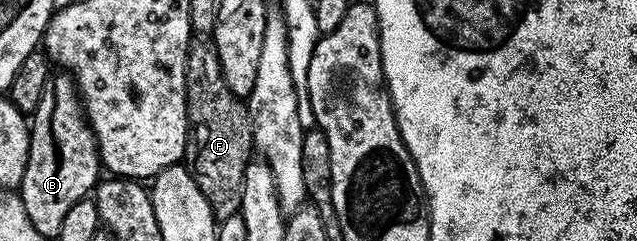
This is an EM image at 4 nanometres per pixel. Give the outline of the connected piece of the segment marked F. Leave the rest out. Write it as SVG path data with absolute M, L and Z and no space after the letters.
M194 34L187 52L186 117L188 119L188 150L194 154L192 173L204 200L212 208L218 222L239 213L244 192L244 172L252 160L254 149L254 121L243 99L236 97L232 88L224 84L220 60L214 50L210 34Z

